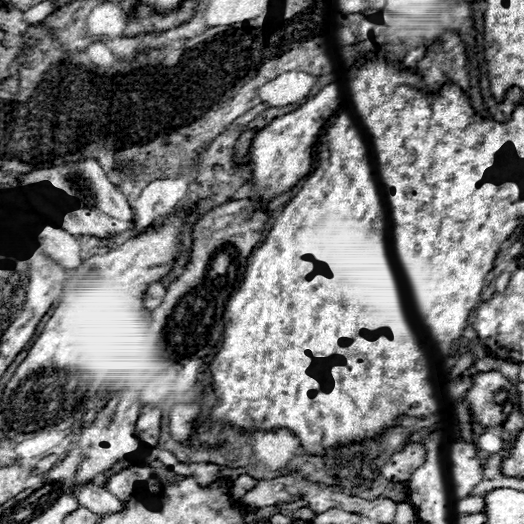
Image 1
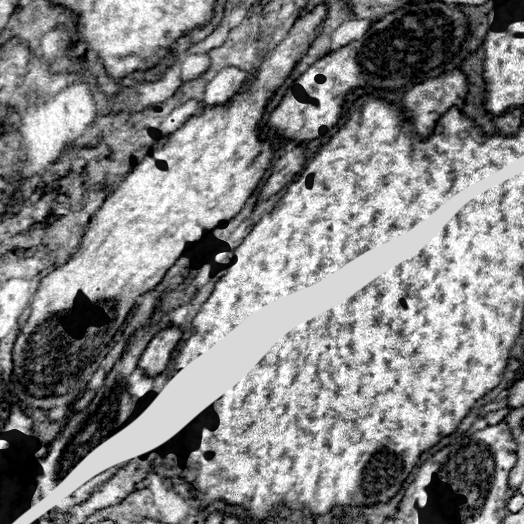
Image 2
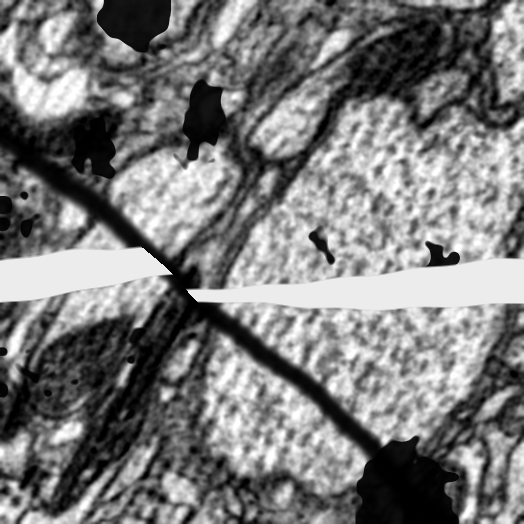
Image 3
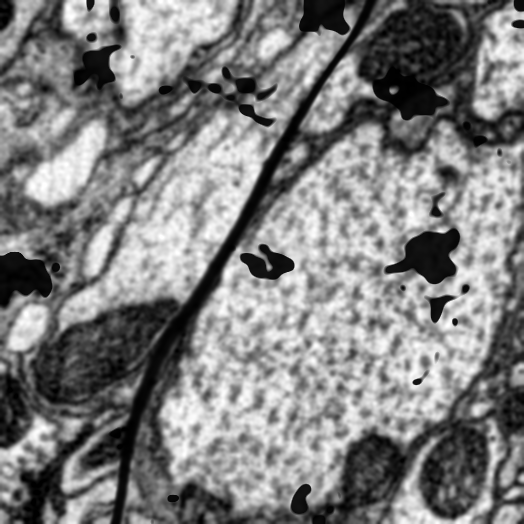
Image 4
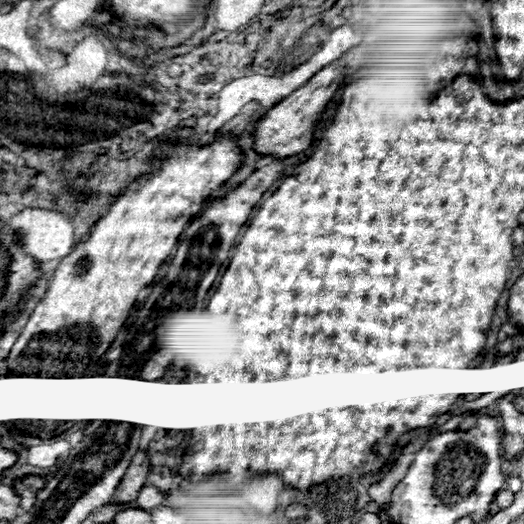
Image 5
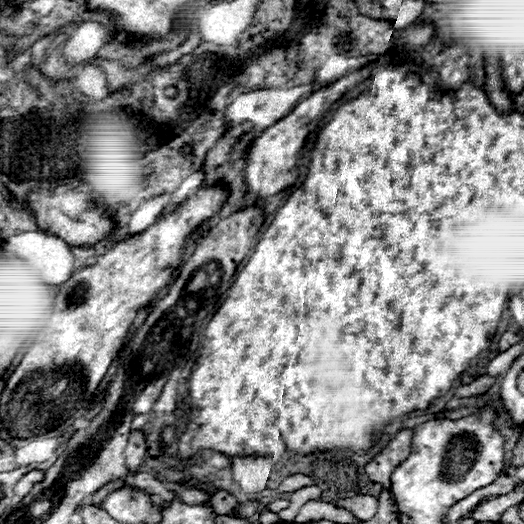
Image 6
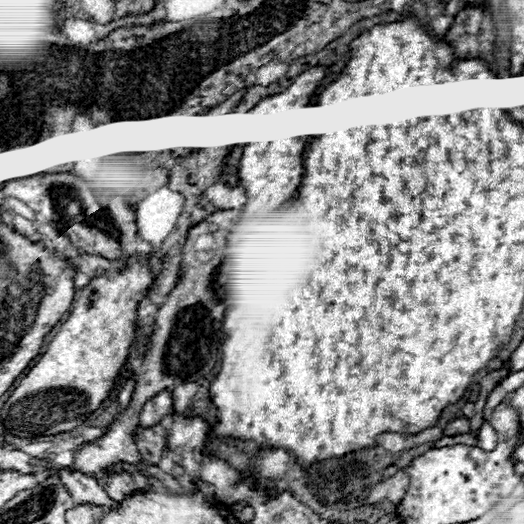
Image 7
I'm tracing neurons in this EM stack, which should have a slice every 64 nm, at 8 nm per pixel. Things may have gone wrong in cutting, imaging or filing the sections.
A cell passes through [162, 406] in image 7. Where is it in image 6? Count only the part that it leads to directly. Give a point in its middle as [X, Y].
[147, 400]

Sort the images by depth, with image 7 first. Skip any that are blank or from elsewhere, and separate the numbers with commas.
7, 1, 6, 5, 3, 2, 4

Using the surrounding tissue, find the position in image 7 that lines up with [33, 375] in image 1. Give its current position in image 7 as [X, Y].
[39, 386]

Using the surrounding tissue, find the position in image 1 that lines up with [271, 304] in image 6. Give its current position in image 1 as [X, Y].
[286, 290]

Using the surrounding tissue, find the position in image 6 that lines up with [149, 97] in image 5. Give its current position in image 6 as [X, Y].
[148, 127]

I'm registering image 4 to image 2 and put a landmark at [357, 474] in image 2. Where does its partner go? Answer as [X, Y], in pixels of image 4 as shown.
[345, 461]

